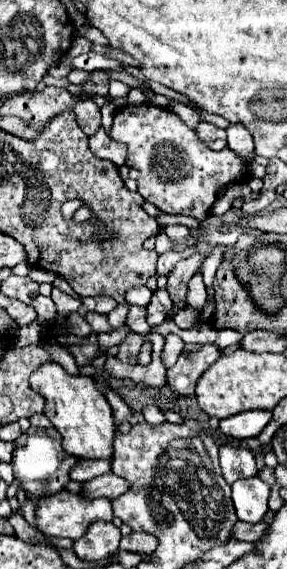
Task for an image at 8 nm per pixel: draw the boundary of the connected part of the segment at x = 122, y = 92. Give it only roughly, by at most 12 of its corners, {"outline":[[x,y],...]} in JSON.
{"outline":[[111,80],[109,96],[127,98],[129,86],[121,80]]}

